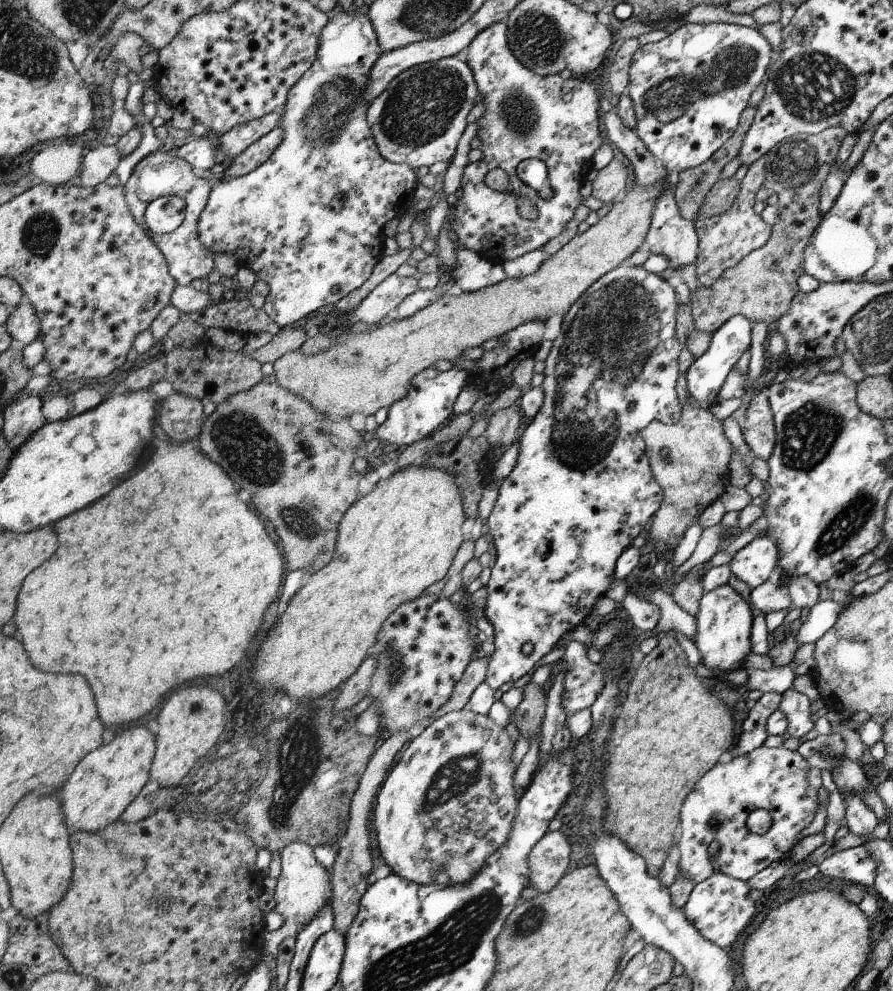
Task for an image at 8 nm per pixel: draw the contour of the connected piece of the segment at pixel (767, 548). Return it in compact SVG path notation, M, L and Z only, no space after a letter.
M758 535L736 552L728 565L731 574L745 582L752 592L770 578L779 560L780 551L774 538Z

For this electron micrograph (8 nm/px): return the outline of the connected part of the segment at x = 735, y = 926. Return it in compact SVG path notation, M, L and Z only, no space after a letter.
M715 872L712 877L699 882L692 889L682 909L685 917L697 927L703 937L724 948L740 936L740 932L746 928L754 914L754 902L748 898L748 892L750 890L744 881Z

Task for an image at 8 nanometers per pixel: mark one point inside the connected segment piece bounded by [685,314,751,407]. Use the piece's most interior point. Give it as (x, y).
(704, 378)

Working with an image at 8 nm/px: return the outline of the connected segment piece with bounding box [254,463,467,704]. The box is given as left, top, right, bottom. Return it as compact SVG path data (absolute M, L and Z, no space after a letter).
M422 463L404 467L402 470L389 474L386 478L381 478L375 486L366 490L365 496L358 499L357 504L352 506L349 512L346 513L346 522L342 522L342 542L338 542L337 552L333 560L324 569L313 573L310 582L293 596L282 616L282 620L280 620L280 624L275 623L272 627L274 628L272 636L264 642L264 646L260 650L260 658L256 662L256 670L254 670L254 678L262 688L266 688L266 690L274 688L272 694L284 690L284 692L292 696L293 704L327 695L356 673L359 669L358 666L365 662L364 658L368 656L368 648L377 642L386 620L400 606L410 601L416 601L418 597L426 593L430 585L436 584L446 576L446 573L449 572L450 564L453 564L454 557L460 552L460 544L464 540L462 538L464 536L462 534L462 524L464 524L467 517L464 516L465 506L462 506L462 490L459 490L458 482L455 481L455 478L458 478L458 474L455 476L454 473L449 473L446 469L442 470Z

